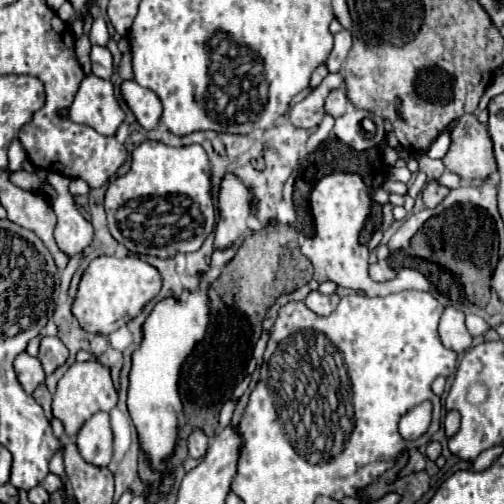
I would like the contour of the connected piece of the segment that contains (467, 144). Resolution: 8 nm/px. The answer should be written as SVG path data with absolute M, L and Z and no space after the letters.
M474 114L460 116L452 124L450 138L448 154L442 160L446 170L458 174L464 182L486 180L496 170L492 140Z

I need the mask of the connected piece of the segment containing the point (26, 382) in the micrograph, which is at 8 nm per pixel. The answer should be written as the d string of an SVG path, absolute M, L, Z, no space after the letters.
M22 352L22 354L14 360L14 370L16 370L18 382L22 384L22 388L24 388L26 394L32 394L32 392L44 382L44 378L46 378L40 360L28 356L26 352Z

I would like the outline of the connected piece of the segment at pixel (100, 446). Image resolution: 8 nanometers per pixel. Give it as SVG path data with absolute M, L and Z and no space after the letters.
M96 412L78 432L76 438L82 458L94 466L108 466L112 458L112 428L108 412Z

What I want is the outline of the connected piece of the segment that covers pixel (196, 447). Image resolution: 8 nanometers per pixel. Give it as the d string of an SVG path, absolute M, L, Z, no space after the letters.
M194 430L188 438L188 454L196 460L200 460L208 450L208 438L204 436L202 430Z

